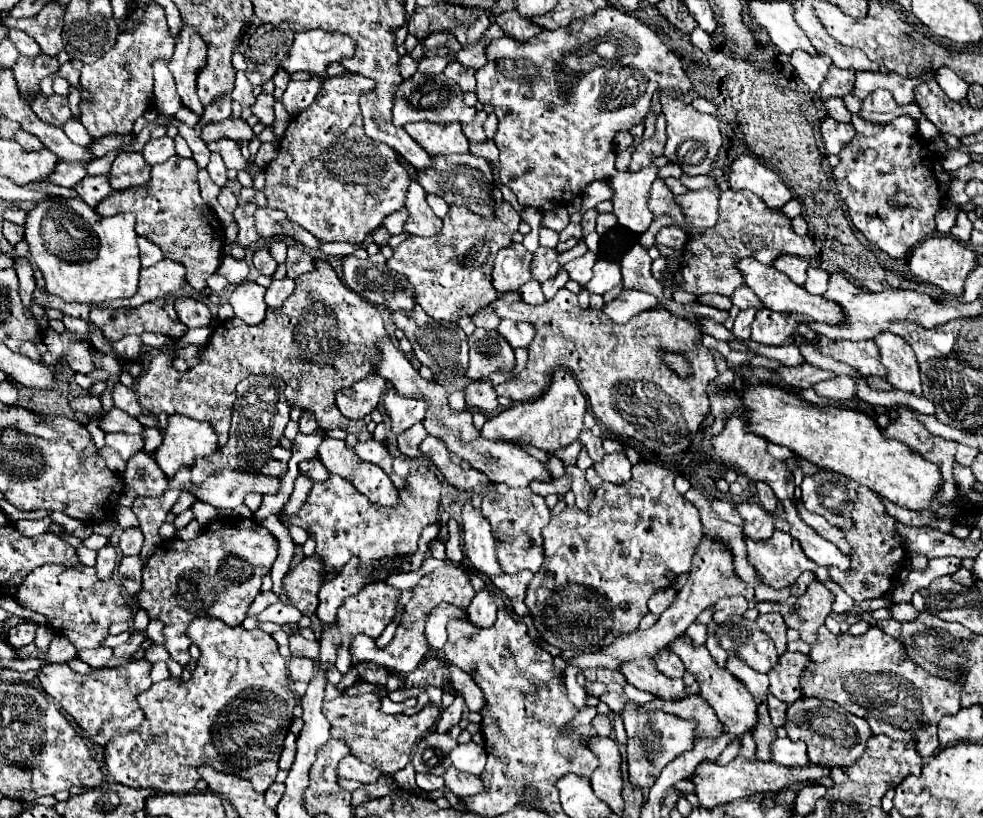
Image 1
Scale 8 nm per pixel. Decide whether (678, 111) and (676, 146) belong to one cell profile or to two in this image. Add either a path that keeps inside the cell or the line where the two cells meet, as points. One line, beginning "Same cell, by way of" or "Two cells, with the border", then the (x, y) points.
Same cell, by way of (677, 129)

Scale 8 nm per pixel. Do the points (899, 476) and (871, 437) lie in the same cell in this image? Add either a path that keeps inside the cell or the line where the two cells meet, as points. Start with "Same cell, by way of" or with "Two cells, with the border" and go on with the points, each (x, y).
Same cell, by way of (898, 476)

